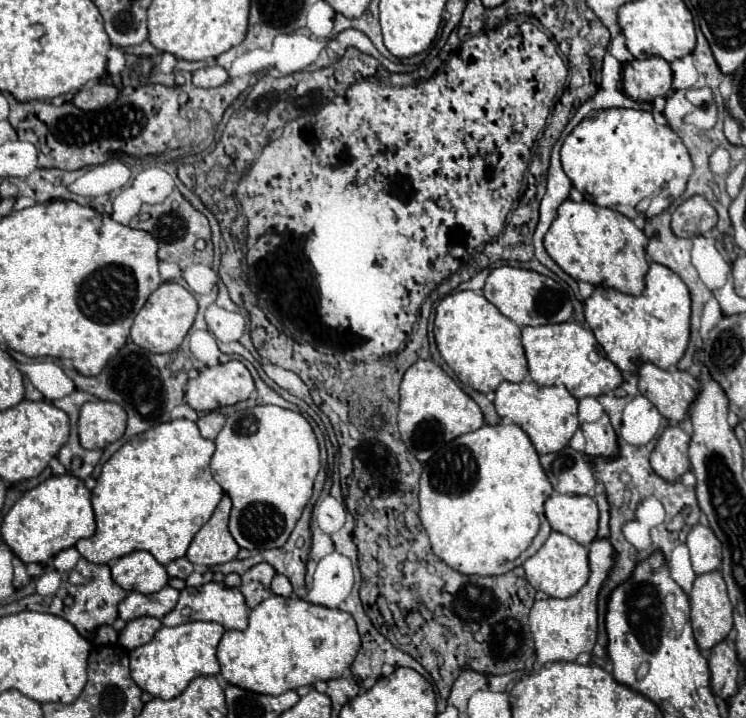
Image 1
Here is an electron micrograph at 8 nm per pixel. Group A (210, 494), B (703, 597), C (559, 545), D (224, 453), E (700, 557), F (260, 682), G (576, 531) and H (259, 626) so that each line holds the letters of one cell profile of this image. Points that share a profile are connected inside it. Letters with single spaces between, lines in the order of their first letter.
A
B
C
D
E
F H
G

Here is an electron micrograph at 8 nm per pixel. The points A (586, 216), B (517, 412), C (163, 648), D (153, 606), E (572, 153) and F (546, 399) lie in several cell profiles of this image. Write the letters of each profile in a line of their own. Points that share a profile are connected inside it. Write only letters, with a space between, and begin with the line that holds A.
A
B F
C
D
E

